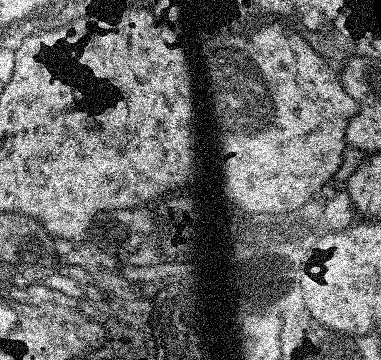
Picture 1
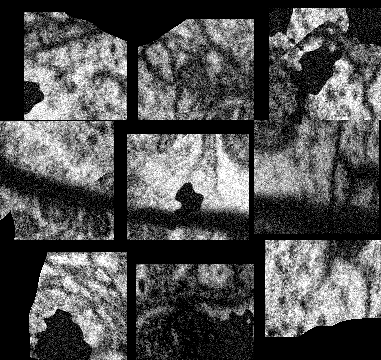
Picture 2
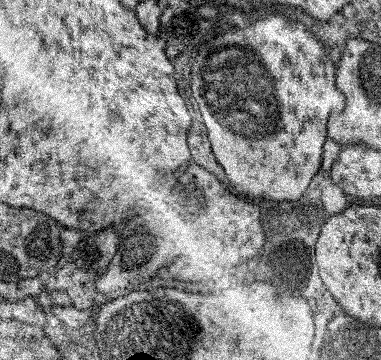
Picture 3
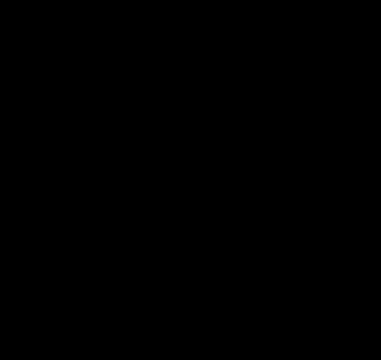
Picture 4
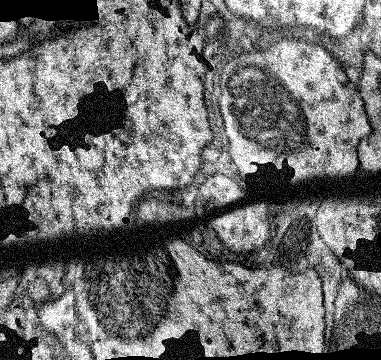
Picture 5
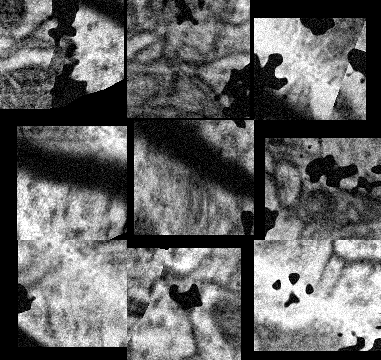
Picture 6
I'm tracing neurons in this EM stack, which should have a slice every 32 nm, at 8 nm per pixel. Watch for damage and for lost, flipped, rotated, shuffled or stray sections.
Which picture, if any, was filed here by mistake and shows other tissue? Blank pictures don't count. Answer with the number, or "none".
none

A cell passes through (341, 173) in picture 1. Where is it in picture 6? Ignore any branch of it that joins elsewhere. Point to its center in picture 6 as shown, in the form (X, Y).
(334, 268)

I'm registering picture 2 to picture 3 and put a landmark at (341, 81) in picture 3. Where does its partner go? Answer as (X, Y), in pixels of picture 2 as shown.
(370, 98)

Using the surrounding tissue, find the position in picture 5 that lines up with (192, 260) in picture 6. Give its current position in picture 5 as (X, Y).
(344, 21)

